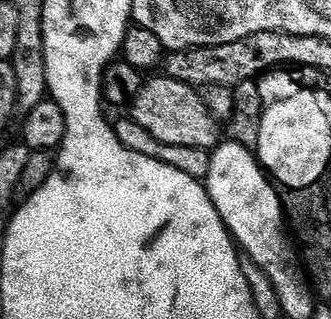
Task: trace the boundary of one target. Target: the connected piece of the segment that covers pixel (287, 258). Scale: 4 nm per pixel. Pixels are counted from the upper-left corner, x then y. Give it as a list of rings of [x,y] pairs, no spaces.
[[[238,140],[230,141],[220,141],[210,151],[209,172],[205,179],[207,194],[213,200],[221,220],[227,225],[236,247],[265,272],[272,284],[295,282],[295,268],[301,262],[297,250],[291,247],[292,235],[285,221],[280,191],[267,171],[260,166],[252,147]]]

